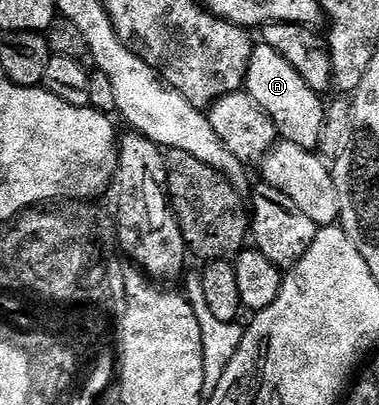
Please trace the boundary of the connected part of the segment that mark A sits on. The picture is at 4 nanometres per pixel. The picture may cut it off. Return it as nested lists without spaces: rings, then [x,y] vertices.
[[[256,45],[249,60],[245,89],[258,106],[275,121],[282,141],[297,144],[297,148],[318,151],[327,115],[325,102],[321,95],[309,88],[309,84],[305,84],[305,80],[301,80],[301,75],[297,68],[293,68],[293,64],[289,64],[282,56],[277,56],[273,48]]]

